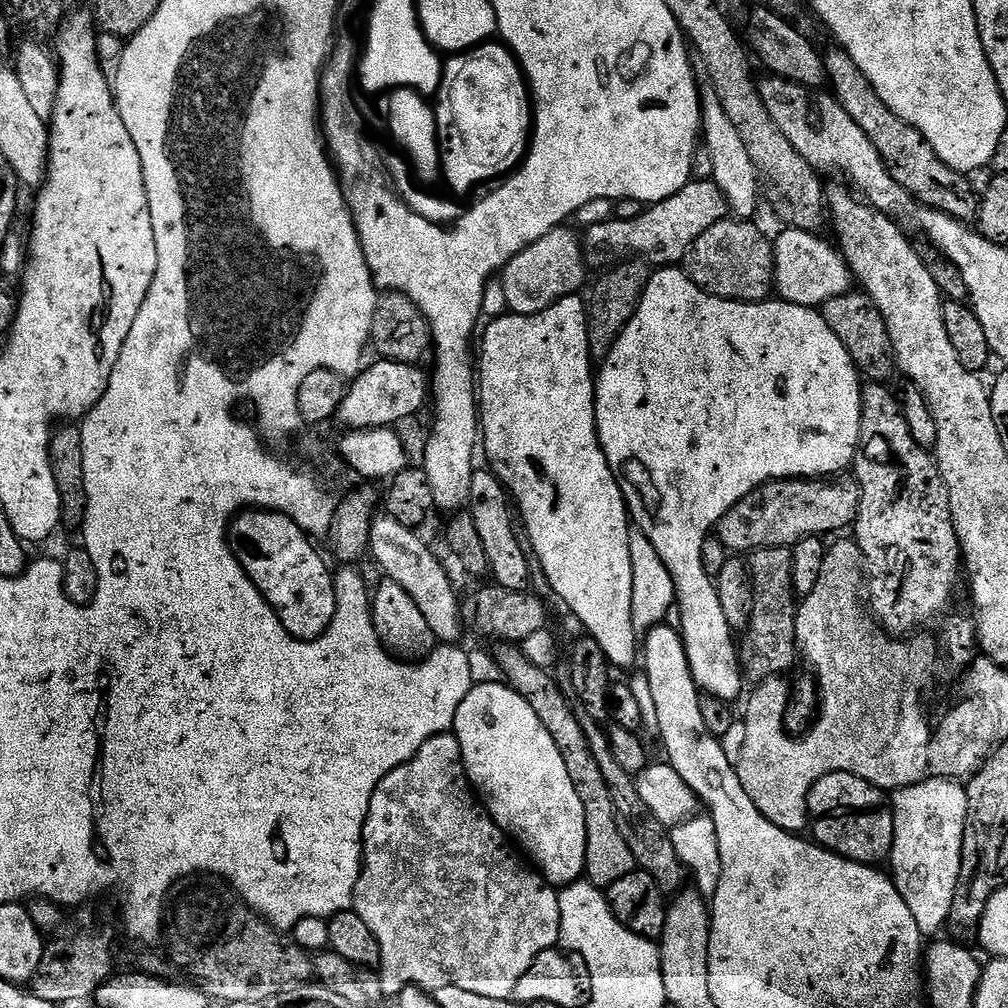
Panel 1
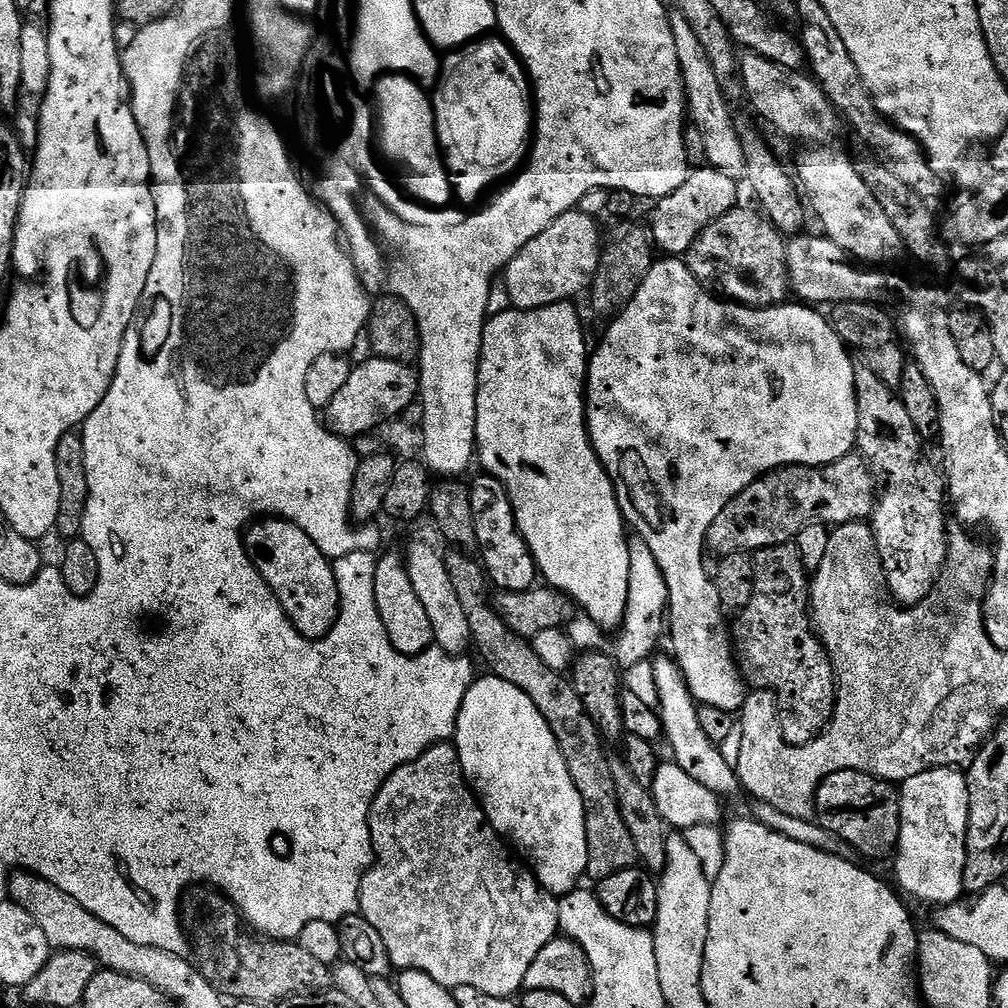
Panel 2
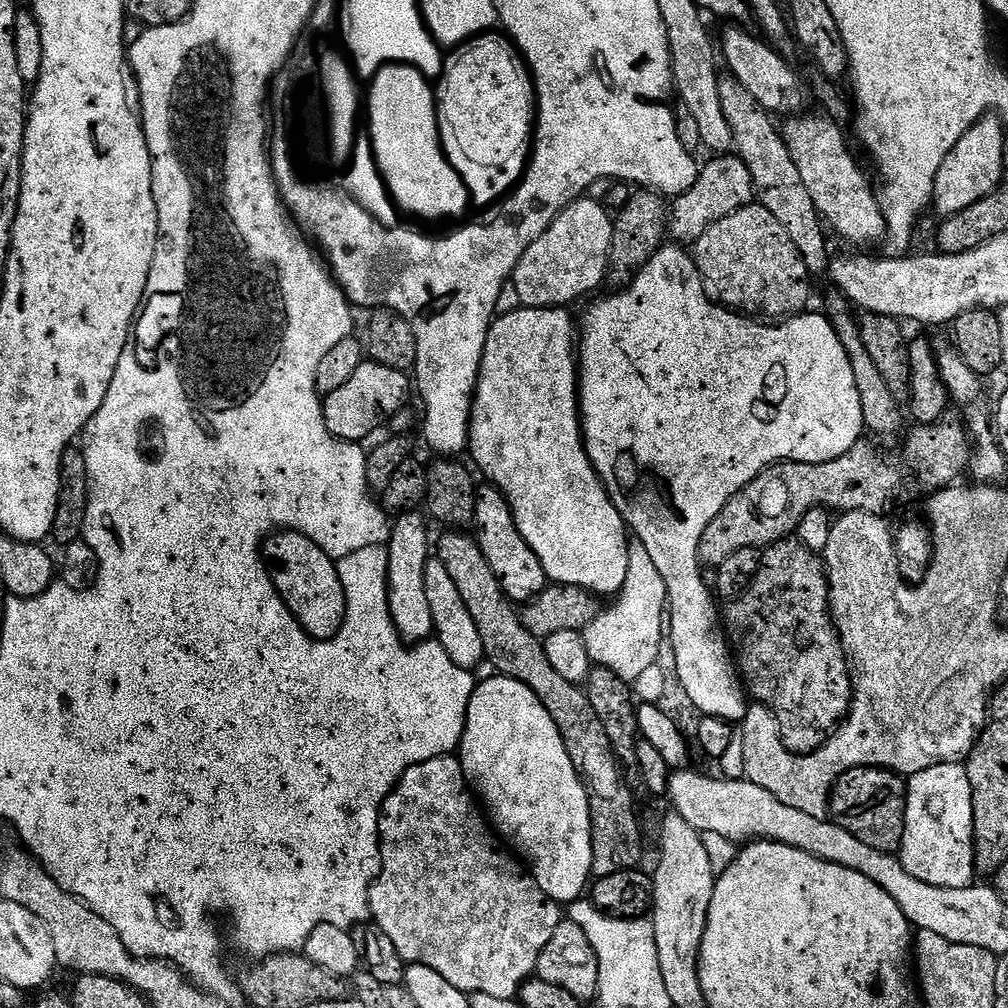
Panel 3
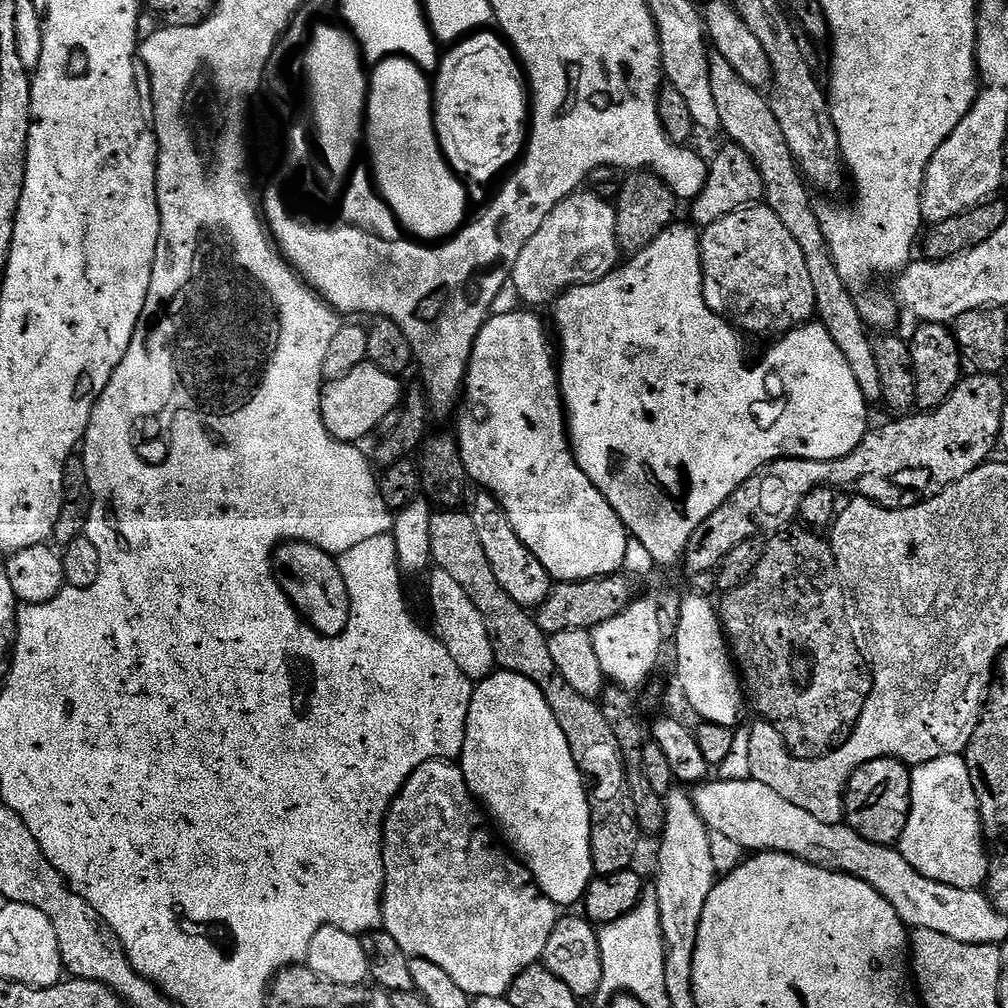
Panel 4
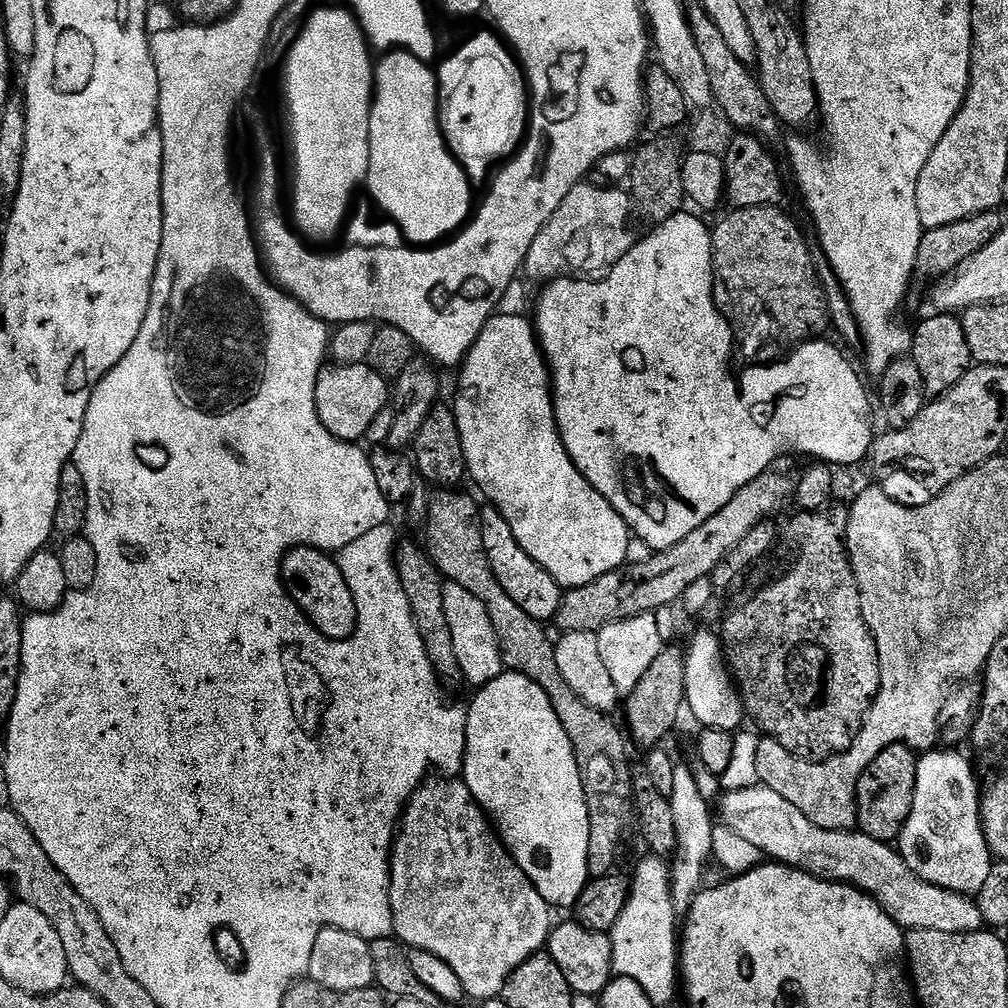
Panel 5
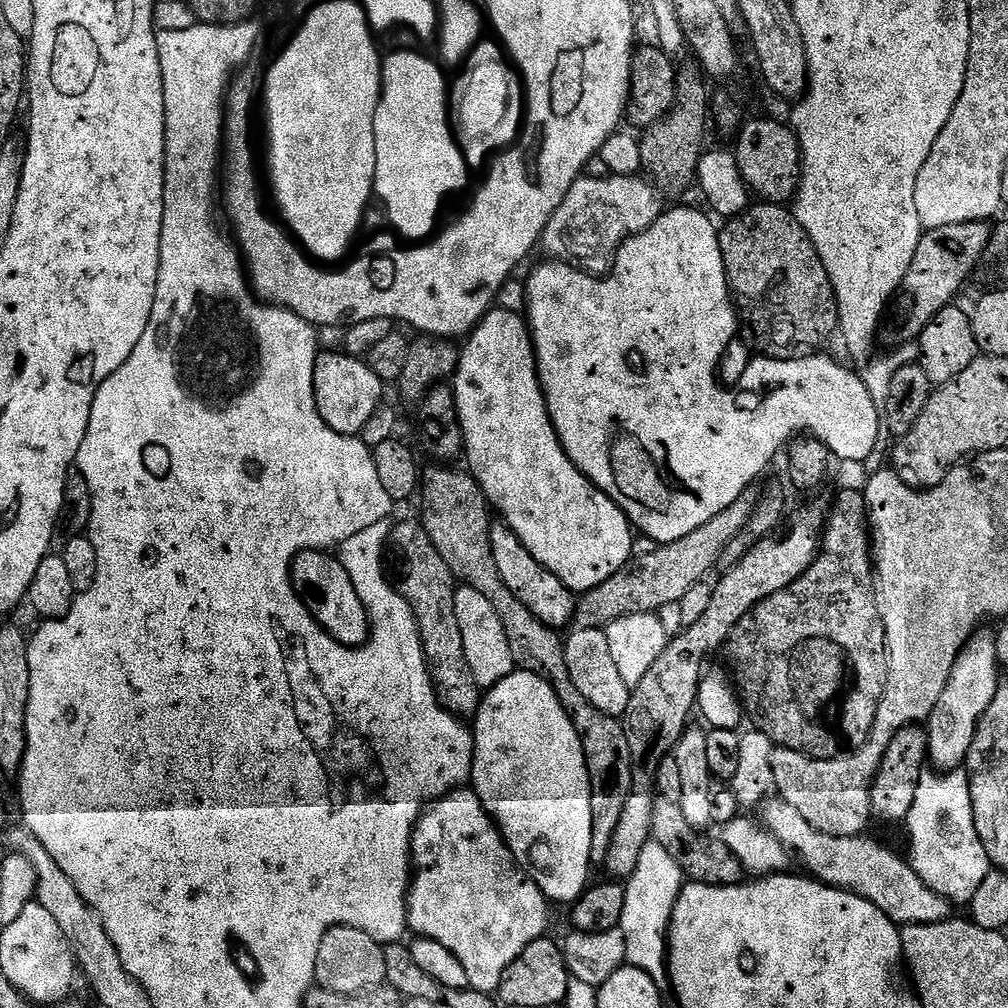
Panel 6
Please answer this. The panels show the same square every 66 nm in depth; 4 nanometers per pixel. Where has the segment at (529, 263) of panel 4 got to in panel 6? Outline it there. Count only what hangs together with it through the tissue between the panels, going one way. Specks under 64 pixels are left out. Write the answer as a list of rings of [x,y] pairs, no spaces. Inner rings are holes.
[[[608,175],[600,178],[586,177],[570,186],[562,206],[554,210],[550,222],[546,226],[542,237],[542,248],[549,252],[553,261],[562,264],[571,264],[573,268],[588,273],[597,278],[603,277],[612,267],[616,251],[625,240],[636,236],[644,228],[649,228],[657,220],[662,211],[662,197],[647,179],[635,176]]]

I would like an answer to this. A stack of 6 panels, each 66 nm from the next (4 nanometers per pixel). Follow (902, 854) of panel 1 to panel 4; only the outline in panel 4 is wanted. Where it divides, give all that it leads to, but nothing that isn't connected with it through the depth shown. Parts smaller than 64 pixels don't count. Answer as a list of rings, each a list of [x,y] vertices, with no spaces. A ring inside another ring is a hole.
[[[963,755],[943,756],[942,758],[934,758],[934,762],[915,765],[912,768],[912,805],[910,806],[910,814],[906,822],[906,830],[900,841],[898,841],[898,851],[904,855],[906,862],[910,862],[910,866],[914,866],[914,870],[918,870],[918,874],[922,874],[934,882],[942,882],[946,886],[954,886],[962,890],[980,890],[988,883],[988,869],[990,867],[990,856],[984,853],[984,844],[986,845],[986,837],[980,827],[978,798],[974,790],[974,782],[970,782],[970,770],[966,766]]]

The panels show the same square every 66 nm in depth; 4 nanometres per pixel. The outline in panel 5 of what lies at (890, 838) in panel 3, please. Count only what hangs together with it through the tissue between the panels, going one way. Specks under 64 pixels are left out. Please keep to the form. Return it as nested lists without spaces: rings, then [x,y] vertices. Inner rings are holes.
[[[895,744],[886,750],[870,766],[856,787],[856,814],[859,831],[870,838],[885,842],[896,842],[900,831],[910,818],[914,806],[914,790],[918,782],[918,756],[907,744]]]

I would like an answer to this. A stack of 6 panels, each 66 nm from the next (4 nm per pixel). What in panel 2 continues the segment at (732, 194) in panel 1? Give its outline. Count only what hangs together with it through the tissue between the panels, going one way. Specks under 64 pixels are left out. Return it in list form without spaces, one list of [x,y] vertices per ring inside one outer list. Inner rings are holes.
[[[673,11],[668,17],[670,26],[674,30],[674,46],[678,49],[678,64],[684,83],[684,98],[686,112],[690,117],[691,127],[697,128],[702,133],[706,145],[706,158],[713,168],[722,170],[731,180],[739,181],[746,170],[746,154],[742,150],[740,141],[741,129],[736,128],[736,120],[732,117],[730,102],[724,97],[722,86],[718,86],[718,74],[714,74],[714,66],[702,48],[702,42],[694,34],[690,22],[682,18],[682,14]]]

